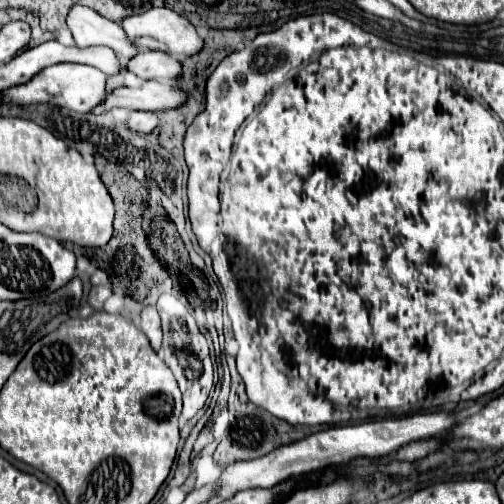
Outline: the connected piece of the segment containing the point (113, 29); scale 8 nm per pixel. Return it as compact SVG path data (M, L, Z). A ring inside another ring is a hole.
M73 6L67 16L67 26L73 34L75 46L87 48L87 46L107 46L113 48L115 52L125 54L131 58L137 54L137 50L127 42L127 36L123 28L117 22L111 22L103 16L99 16L95 10L83 8L83 6Z

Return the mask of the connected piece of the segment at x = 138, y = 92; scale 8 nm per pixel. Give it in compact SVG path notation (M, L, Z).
M145 82L135 88L122 86L115 88L111 94L103 98L99 106L91 110L91 114L103 114L109 108L131 108L131 110L163 110L163 108L177 108L185 102L185 94L171 86L159 82Z

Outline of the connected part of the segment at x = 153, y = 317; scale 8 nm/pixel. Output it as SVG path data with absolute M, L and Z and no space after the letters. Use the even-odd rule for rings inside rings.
M147 306L141 312L141 330L149 338L153 350L159 350L161 348L161 322L159 322L159 314L153 306Z

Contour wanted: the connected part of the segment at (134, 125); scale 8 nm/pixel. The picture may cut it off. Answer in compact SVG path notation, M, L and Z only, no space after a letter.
M131 112L127 118L127 128L135 132L151 132L157 124L154 112Z

